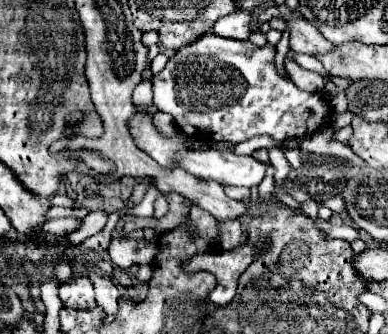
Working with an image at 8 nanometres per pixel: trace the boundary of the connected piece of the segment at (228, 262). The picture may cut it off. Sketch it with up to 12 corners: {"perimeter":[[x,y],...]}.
{"perimeter":[[242,243],[232,251],[202,253],[188,260],[189,273],[215,275],[210,301],[224,307],[238,279],[262,245]]}

